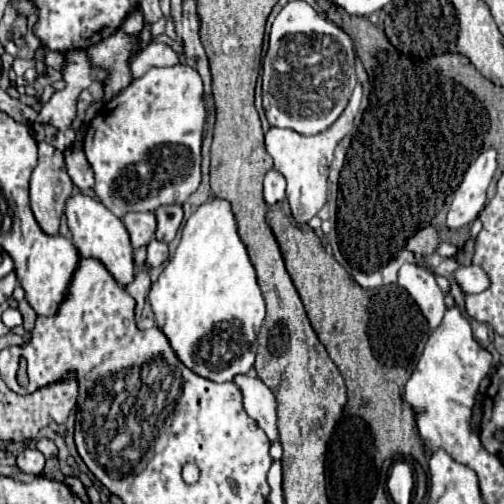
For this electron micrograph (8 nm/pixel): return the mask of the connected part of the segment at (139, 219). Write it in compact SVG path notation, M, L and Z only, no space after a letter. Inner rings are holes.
M127 213L123 217L123 223L125 223L125 229L131 235L133 249L147 245L155 237L157 219L153 217L153 213Z

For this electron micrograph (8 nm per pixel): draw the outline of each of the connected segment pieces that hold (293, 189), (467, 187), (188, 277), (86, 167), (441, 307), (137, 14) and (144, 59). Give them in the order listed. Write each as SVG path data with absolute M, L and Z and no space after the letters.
M355 87L353 95L349 99L349 105L341 113L341 117L323 133L305 137L305 135L293 133L293 129L281 129L281 127L271 127L265 133L265 145L267 145L269 155L275 161L275 169L281 171L285 175L285 179L287 179L287 199L289 199L289 205L291 205L293 219L297 223L307 223L325 205L325 199L327 199L327 175L329 175L329 165L333 161L333 151L335 151L337 143L351 129L353 117L355 117L355 113L359 109L359 101L361 101L361 87Z
M487 149L483 151L477 161L467 169L455 199L451 203L449 215L447 215L447 227L459 229L469 223L473 223L479 213L485 207L487 201L487 187L493 179L493 173L497 169L497 151Z
M213 197L199 205L197 211L187 219L173 259L151 285L149 301L157 327L165 333L177 357L197 375L223 383L233 381L235 375L247 373L253 367L257 347L257 335L253 327L261 327L265 319L265 301L257 285L255 267L237 233L237 219L229 201Z
M83 151L69 153L65 157L65 161L67 161L67 173L69 173L73 185L81 191L91 189L93 181L95 181L95 175L93 175L93 169L91 169L89 161L85 159L85 153Z
M405 263L399 269L399 285L407 289L407 293L415 299L415 303L427 317L429 327L437 329L447 307L443 301L443 291L437 285L433 273L419 265Z
M135 7L135 11L131 11L131 15L123 21L121 29L125 33L139 33L143 29L143 13L141 13L141 7Z
M149 43L131 61L131 73L133 73L133 77L141 77L151 67L171 67L171 65L177 65L177 63L179 63L179 57L169 45L165 45L165 43Z

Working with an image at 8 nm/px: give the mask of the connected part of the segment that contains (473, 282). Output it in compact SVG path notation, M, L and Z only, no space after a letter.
M477 265L459 267L453 277L455 277L455 281L459 283L459 287L465 293L483 293L491 285L489 275L481 267L477 267Z

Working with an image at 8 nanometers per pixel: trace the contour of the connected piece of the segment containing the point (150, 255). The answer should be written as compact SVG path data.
M153 239L147 245L147 265L149 267L159 267L167 261L167 243Z

